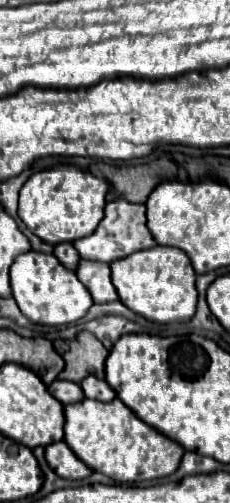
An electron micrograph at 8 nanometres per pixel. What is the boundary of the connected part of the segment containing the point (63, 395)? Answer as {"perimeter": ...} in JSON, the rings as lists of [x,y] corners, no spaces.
{"perimeter":[[[55,380],[55,382],[49,386],[49,392],[51,392],[61,404],[73,404],[73,402],[81,402],[81,400],[85,398],[81,386],[75,384],[75,382],[67,382],[67,380]]]}

